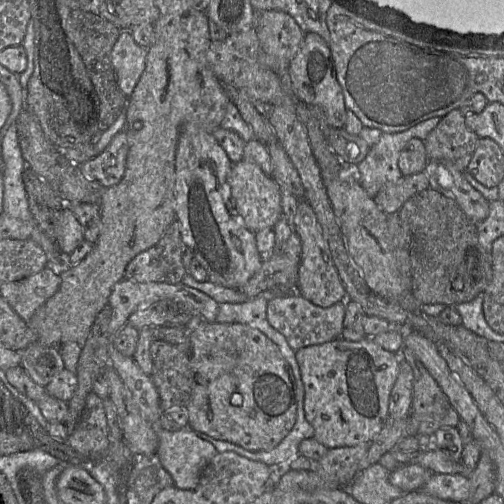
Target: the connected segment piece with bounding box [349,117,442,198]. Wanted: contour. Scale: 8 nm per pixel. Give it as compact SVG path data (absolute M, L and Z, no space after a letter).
M430 118L403 132L382 133L366 157L356 166L349 166L354 168L359 183L370 197L374 198L385 184L397 182L403 177L398 167L402 149L412 138L424 141L441 119Z

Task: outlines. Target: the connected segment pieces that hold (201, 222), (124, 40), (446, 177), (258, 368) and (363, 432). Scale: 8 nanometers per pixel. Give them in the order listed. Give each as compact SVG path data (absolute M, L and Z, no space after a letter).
M192 122L183 124L177 143L174 184L175 219L179 222L182 241L206 270L208 281L226 288L239 289L259 271L264 257L257 249L255 233L228 210L230 189L227 178L232 164L212 133Z
M129 30L121 31L111 51L111 63L119 89L127 96L133 93L146 63L147 49L140 47Z
M428 161L424 172L429 187L453 199L474 223L487 218L490 202L467 182L464 172L447 162L439 161Z
M197 319L189 331L192 396L186 406L189 428L249 451L270 451L290 433L297 420L296 380L279 347L260 330L241 323Z
M342 337L295 352L304 385L305 419L314 428L314 439L328 449L370 444L389 419L389 399L399 374L400 357L376 344L372 337L349 341Z

